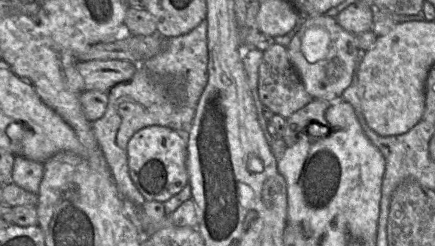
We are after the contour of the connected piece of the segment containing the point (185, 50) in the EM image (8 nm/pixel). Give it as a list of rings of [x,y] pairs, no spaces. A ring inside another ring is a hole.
[[[203,20],[197,27],[184,35],[169,38],[166,41],[164,49],[160,53],[144,61],[137,67],[138,69],[136,73],[130,80],[119,83],[108,91],[108,105],[106,112],[101,118],[92,122],[92,130],[106,159],[113,181],[120,195],[124,199],[127,199],[141,207],[146,200],[134,185],[129,174],[127,155],[128,142],[137,131],[152,125],[171,128],[181,134],[184,134],[186,137],[195,115],[197,103],[208,80],[207,20]],[[172,78],[177,78],[182,82],[183,94],[181,99],[172,96],[168,90],[167,80]]]

